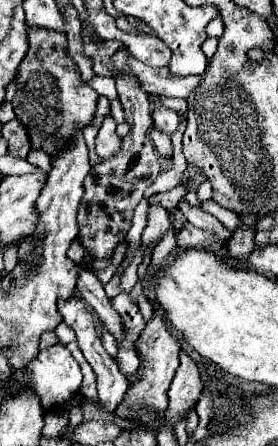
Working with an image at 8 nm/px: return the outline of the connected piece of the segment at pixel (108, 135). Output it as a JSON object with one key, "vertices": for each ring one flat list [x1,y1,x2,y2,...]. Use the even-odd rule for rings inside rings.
{"vertices":[[104,117,104,123,96,137,96,153,102,159,112,159,122,149,122,137,116,133,116,121,114,117]]}

